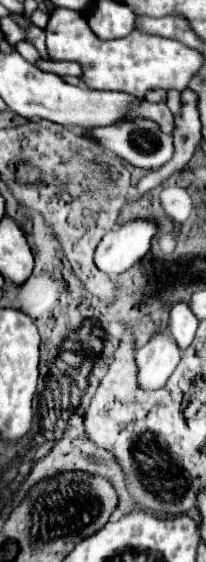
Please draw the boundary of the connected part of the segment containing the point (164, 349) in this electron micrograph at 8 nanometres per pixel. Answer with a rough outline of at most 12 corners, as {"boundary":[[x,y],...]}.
{"boundary":[[169,331],[137,353],[139,385],[161,389],[181,359]]}

